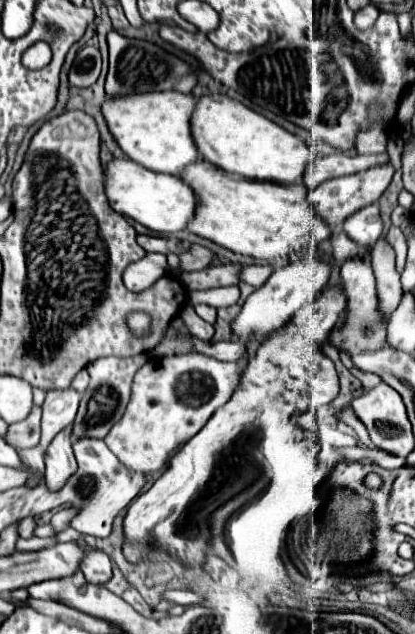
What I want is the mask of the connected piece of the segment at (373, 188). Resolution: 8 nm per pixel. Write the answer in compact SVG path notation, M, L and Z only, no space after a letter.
M393 164L388 166L378 166L378 168L372 168L372 170L366 170L366 172L358 172L358 174L350 174L350 176L340 176L337 178L330 178L326 182L322 182L314 192L310 192L310 202L316 210L316 214L334 230L338 230L344 220L348 216L352 216L352 212L368 206L368 204L374 204L376 200L382 196L384 191L388 188L392 177L395 173Z

